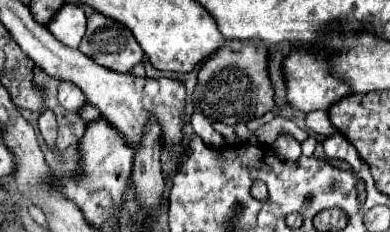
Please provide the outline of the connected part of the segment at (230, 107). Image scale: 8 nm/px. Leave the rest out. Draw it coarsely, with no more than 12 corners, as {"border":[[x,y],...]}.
{"border":[[229,40],[203,62],[193,102],[247,124],[275,106],[269,48]]}

